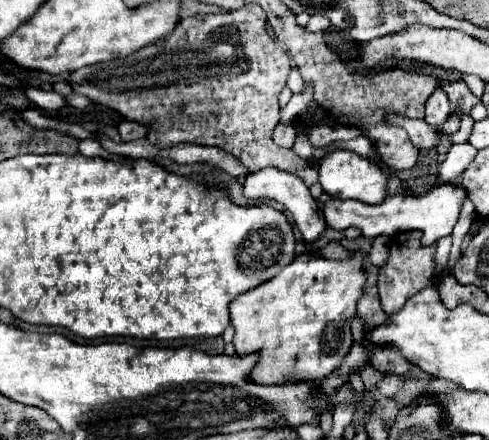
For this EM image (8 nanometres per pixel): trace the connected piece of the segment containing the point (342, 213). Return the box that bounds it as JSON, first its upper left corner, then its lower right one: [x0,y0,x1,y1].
[322,184,466,244]

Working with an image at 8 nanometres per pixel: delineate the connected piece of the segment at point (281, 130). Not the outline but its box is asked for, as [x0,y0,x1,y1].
[274,124,296,148]

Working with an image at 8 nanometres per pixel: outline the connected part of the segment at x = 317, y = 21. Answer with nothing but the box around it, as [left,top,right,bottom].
[306,16,330,32]

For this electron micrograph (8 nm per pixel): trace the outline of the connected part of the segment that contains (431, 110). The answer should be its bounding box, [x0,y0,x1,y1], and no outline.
[424,88,450,132]

